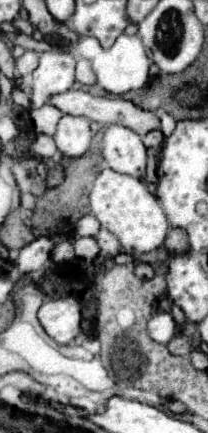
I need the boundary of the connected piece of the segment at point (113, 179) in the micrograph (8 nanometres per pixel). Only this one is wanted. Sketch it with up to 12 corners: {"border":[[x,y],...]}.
{"border":[[103,169],[91,215],[123,253],[163,247],[169,221],[141,179]]}

